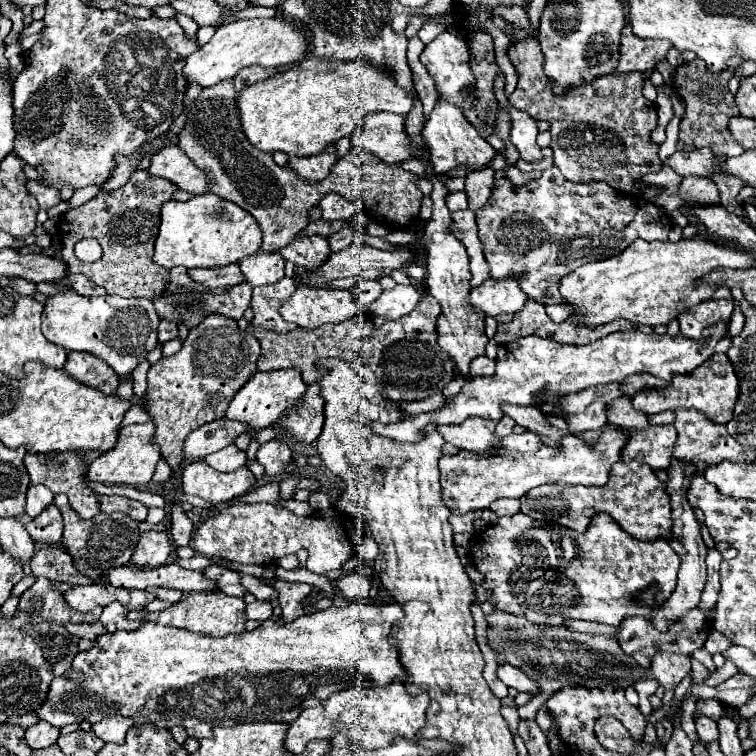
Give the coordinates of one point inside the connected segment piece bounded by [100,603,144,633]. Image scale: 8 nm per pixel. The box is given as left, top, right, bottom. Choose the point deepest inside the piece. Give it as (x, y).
(115, 616)

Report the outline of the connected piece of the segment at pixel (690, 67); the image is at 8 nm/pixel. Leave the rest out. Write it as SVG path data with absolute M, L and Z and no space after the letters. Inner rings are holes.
M735 55L728 61L727 69L720 71L720 73L712 73L704 65L704 61L694 59L692 63L682 63L674 75L674 89L686 105L686 113L684 113L682 123L680 123L680 133L690 143L698 143L694 147L708 147L716 157L722 157L722 161L724 161L724 157L738 157L744 153L742 145L736 143L734 139L730 139L732 135L728 131L728 121L734 115L738 115L734 95L728 91L728 79L733 76L734 71L743 62L742 57ZM730 141L734 145L730 145Z

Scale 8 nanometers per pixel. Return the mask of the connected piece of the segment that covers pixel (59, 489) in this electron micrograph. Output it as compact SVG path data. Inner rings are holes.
M26 453L24 465L26 465L28 473L30 473L30 481L32 483L48 485L48 489L52 489L54 493L66 493L68 499L70 499L72 509L82 519L90 519L90 517L94 517L100 511L98 493L86 485L88 463L86 463L84 455L78 455L78 453L60 453L56 457L44 457L44 455L38 455L38 453Z

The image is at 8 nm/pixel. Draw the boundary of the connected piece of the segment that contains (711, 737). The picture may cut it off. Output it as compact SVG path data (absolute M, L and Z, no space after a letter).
M700 715L696 723L696 731L698 735L708 743L708 741L716 741L718 739L718 727L716 727L716 721L712 721L710 717L706 715Z

